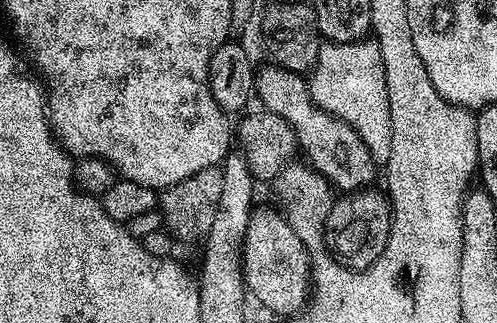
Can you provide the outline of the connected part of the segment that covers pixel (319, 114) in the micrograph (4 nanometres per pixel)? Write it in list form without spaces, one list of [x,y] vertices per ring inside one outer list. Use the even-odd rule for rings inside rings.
[[[270,66],[258,69],[255,78],[255,96],[266,111],[277,114],[289,122],[295,132],[298,147],[307,155],[306,163],[316,172],[320,172],[340,193],[350,194],[370,189],[375,180],[377,161],[371,156],[369,146],[359,137],[359,131],[352,124],[329,114],[311,96],[311,85],[298,72],[290,72],[287,68]]]

